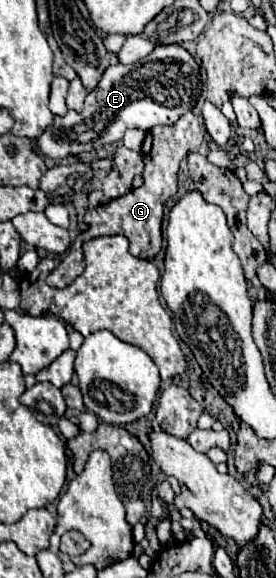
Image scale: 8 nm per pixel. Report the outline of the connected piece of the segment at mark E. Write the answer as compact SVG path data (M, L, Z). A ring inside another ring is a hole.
M179 44L155 46L155 50L137 64L109 66L99 86L87 94L81 112L69 110L65 116L55 116L53 124L41 138L35 138L35 146L41 154L61 160L65 156L77 156L81 152L99 150L105 144L115 144L129 128L151 130L153 126L171 126L189 112L201 94L201 72L195 58ZM61 118L83 120L61 120Z

